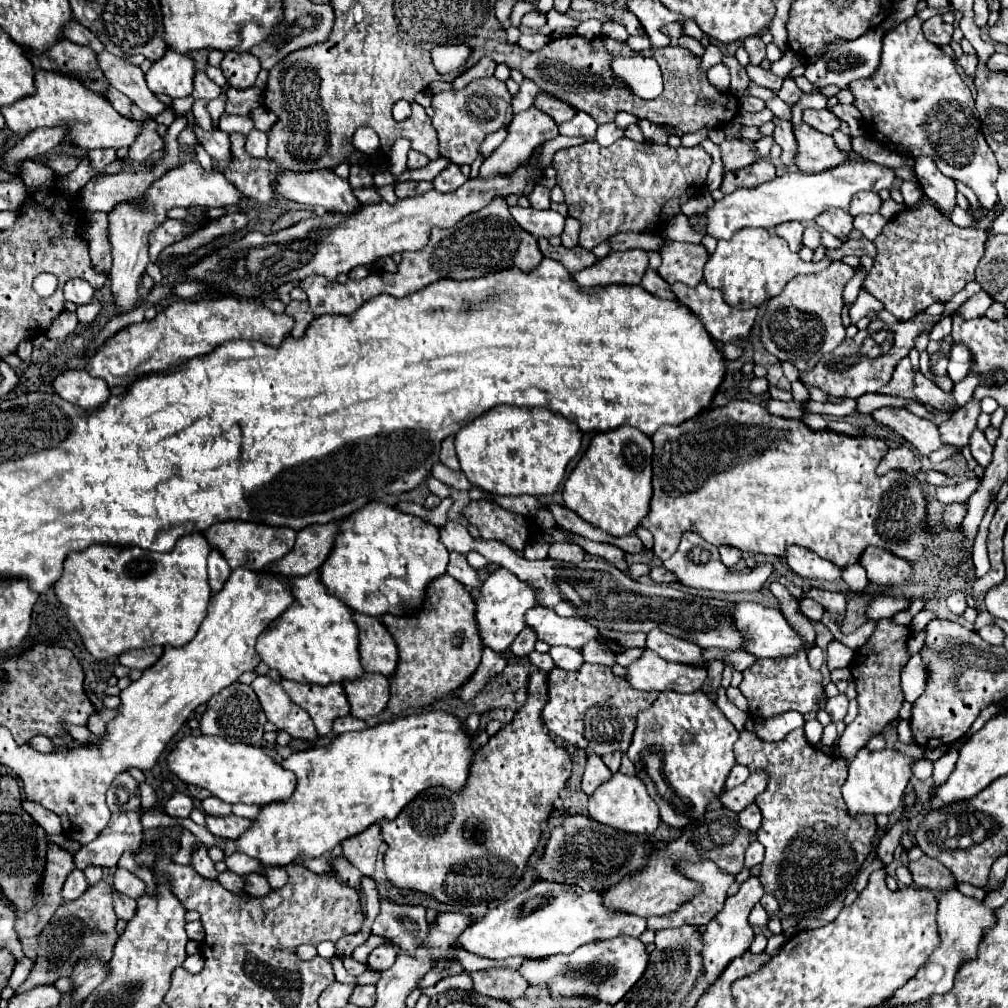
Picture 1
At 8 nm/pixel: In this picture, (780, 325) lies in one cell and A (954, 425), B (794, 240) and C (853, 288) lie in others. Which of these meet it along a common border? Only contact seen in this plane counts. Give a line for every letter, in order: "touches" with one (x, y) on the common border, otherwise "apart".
A: apart
B: apart
C: touches (849, 280)

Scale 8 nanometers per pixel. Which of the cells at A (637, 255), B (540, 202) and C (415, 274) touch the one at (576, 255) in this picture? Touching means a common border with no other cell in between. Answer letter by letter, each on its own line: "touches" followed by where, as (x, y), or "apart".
A: touches (585, 268)
B: apart
C: touches (539, 250)

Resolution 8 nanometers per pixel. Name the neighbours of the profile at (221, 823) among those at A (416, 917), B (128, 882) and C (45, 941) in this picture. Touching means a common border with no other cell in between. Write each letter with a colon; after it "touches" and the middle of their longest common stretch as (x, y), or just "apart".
A: apart
B: apart
C: apart

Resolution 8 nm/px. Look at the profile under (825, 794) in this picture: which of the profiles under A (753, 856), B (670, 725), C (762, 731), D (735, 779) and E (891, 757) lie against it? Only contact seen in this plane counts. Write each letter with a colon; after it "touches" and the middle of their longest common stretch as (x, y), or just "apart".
A: touches (764, 850)
B: touches (733, 748)
C: touches (767, 740)
D: touches (744, 766)
E: touches (844, 799)

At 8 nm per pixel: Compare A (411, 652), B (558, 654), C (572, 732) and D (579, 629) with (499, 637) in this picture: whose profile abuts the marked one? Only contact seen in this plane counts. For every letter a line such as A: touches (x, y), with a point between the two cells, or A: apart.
A: touches (476, 624)
B: apart
C: apart
D: touches (527, 613)

